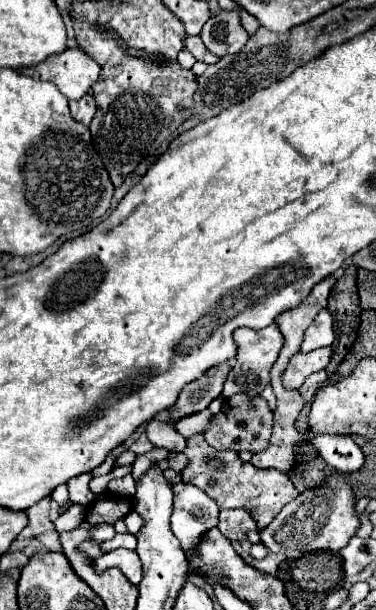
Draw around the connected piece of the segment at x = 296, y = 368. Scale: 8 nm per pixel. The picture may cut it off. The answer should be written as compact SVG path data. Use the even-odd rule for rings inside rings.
M330 347L316 349L310 353L296 353L282 373L284 387L286 389L298 389L308 375L312 375L314 371L320 371L328 365L330 355L332 355Z

